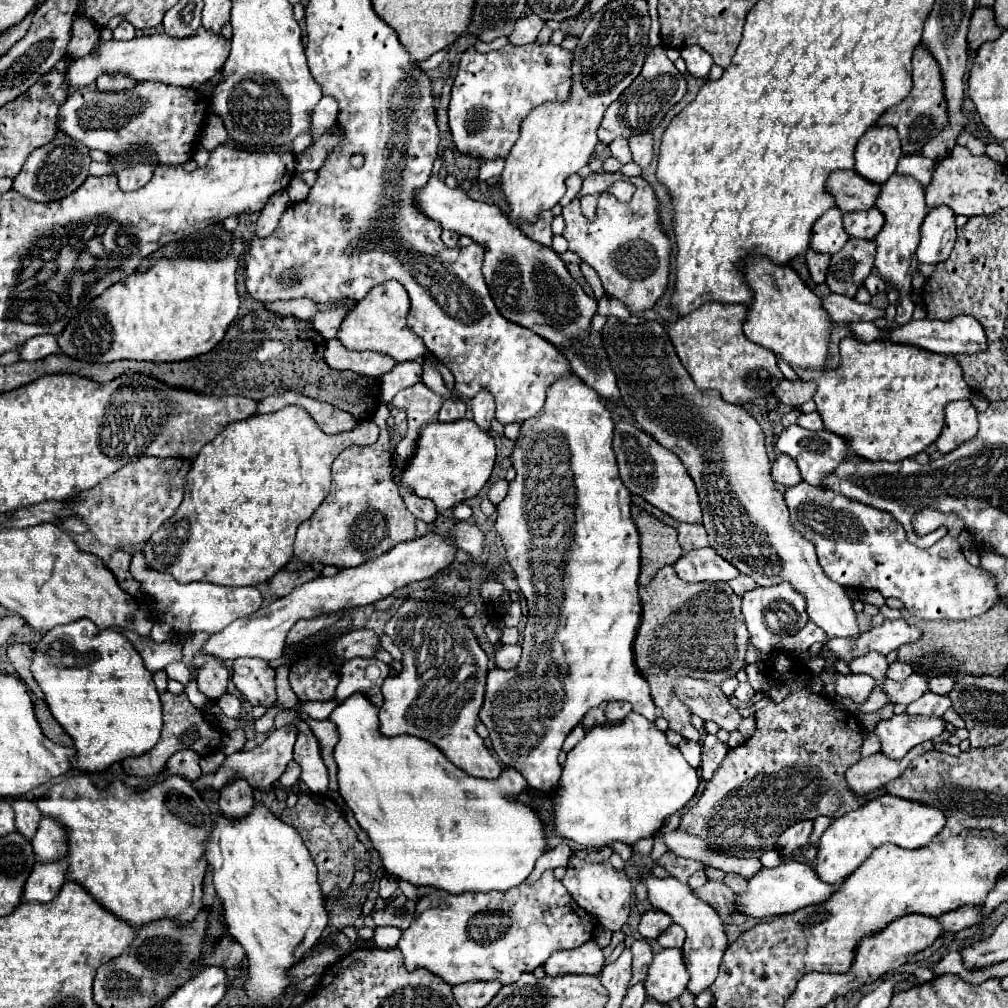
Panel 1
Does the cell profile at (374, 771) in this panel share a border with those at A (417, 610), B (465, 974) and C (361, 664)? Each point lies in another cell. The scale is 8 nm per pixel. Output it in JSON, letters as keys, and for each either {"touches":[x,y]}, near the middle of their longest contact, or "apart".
{"A":{"touches":[437,747]},"B":{"touches":[475,891]},"C":{"touches":[349,697]}}

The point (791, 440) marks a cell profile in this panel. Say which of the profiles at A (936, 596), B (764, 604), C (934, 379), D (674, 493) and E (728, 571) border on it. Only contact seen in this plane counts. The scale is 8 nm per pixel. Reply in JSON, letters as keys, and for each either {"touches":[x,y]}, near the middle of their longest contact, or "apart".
{"A":{"touches":[811,484]},"B":"apart","C":{"touches":[842,436]},"D":"apart","E":"apart"}

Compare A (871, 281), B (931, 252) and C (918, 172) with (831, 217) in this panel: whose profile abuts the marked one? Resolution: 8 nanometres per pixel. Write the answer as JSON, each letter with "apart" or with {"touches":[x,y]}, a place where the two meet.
{"A":"apart","B":"apart","C":"apart"}

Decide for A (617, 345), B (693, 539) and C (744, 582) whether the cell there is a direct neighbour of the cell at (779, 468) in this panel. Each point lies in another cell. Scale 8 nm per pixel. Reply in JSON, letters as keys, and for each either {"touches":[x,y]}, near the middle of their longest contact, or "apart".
{"A":{"touches":[771,474]},"B":"apart","C":"apart"}

